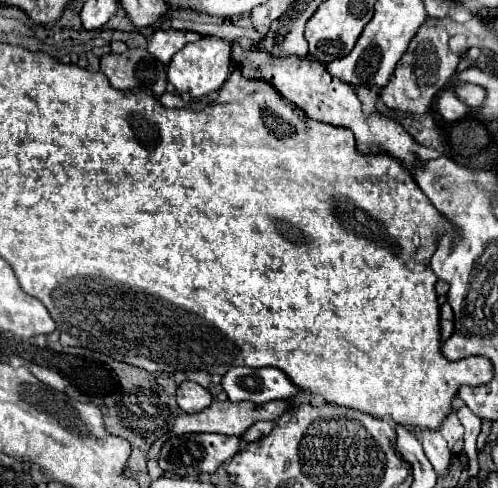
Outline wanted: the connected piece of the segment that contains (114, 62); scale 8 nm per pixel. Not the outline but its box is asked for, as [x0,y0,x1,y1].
[101,48,167,96]

